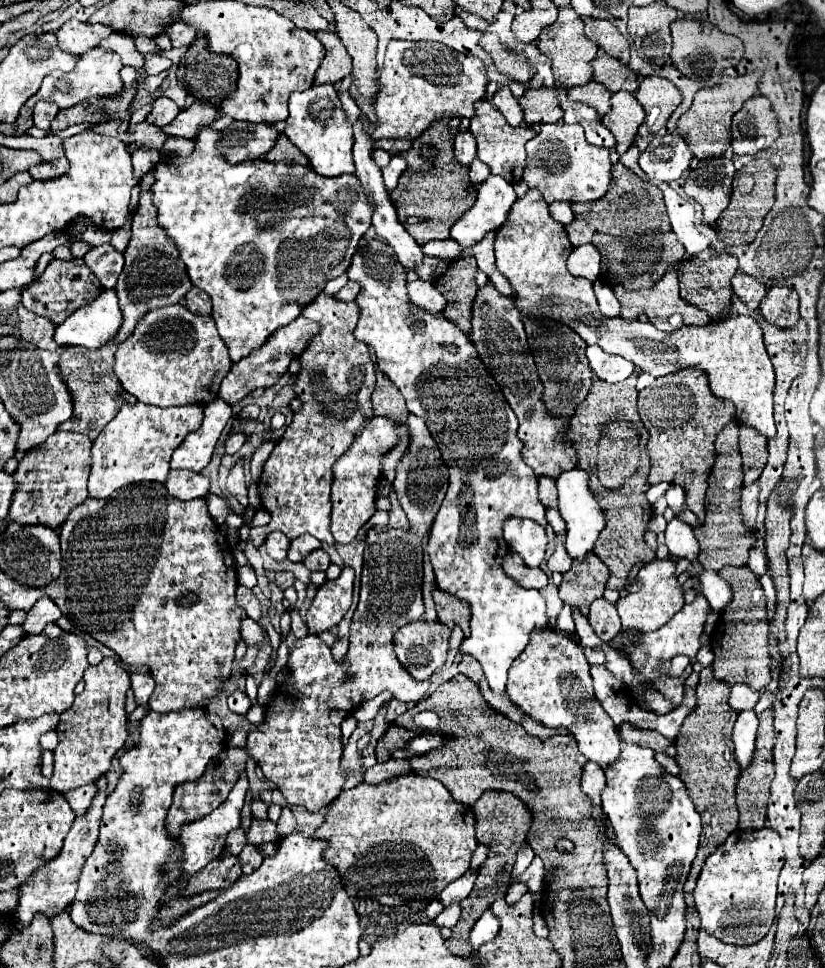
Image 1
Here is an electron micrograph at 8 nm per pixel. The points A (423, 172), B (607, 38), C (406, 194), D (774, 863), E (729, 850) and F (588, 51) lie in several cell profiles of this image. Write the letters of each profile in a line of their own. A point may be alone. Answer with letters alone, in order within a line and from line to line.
A C
B
D E
F

